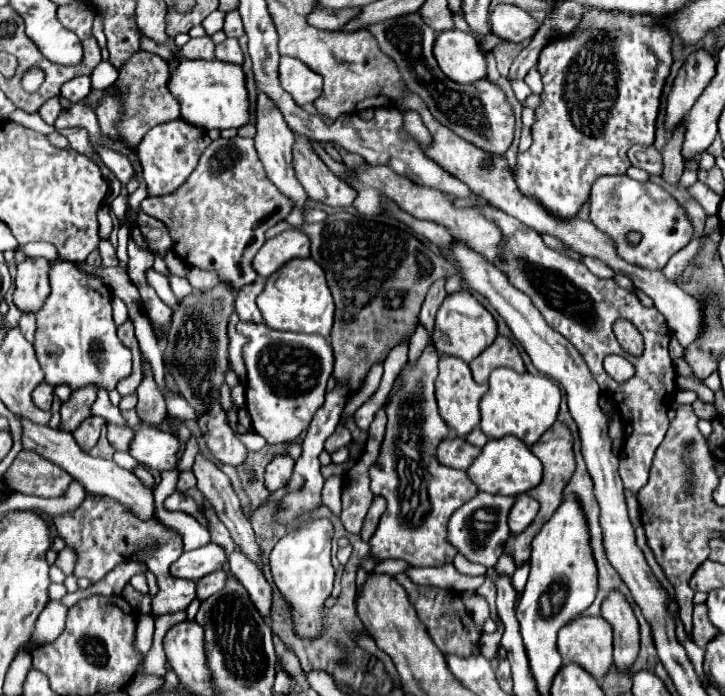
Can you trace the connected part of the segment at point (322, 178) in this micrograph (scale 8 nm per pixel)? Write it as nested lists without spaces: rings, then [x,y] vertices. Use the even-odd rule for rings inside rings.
[[[294,133],[294,147],[292,147],[292,167],[306,189],[308,197],[322,201],[332,207],[350,207],[352,201],[356,199],[356,193],[344,185],[318,157],[314,151],[314,141],[306,137],[296,137]]]

